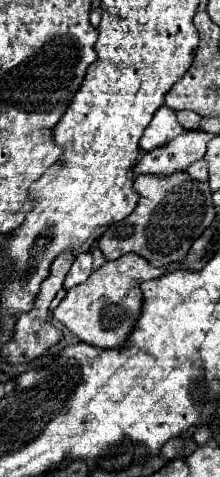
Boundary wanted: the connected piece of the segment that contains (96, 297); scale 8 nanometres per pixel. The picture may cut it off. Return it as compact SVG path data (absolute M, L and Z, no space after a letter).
M133 253L119 257L117 261L109 261L101 269L93 271L85 283L67 291L65 299L57 305L57 309L53 309L53 319L83 343L105 349L119 347L137 321L137 311L143 301L139 283L163 273L165 269L153 269L143 257L133 257Z

